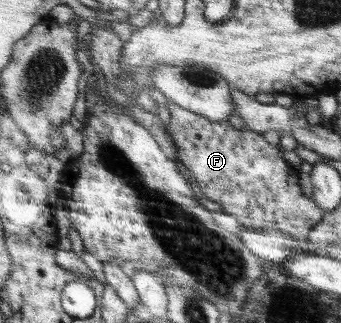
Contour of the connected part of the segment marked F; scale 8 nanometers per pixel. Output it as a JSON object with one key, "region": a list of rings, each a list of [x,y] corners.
{"region":[[[154,87],[148,92],[156,105],[168,107],[170,126],[167,131],[177,148],[177,159],[193,173],[201,192],[208,199],[220,204],[224,213],[238,218],[246,228],[278,229],[307,241],[315,225],[323,220],[324,210],[316,201],[302,195],[296,169],[290,167],[288,177],[288,163],[282,159],[278,145],[274,147],[266,143],[263,135],[250,129],[234,129],[227,121],[210,121],[184,109]]]}

